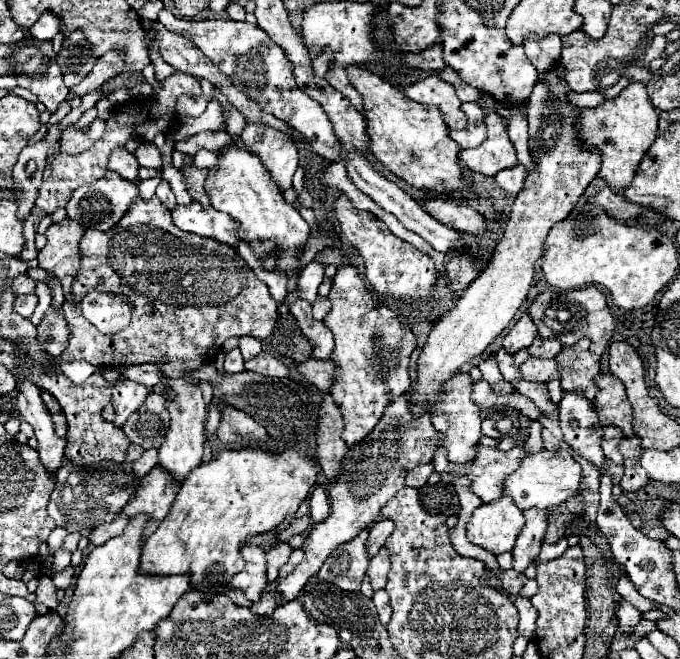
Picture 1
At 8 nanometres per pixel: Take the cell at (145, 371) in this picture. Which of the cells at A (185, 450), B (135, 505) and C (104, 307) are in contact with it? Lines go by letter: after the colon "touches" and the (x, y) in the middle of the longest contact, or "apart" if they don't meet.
A: touches (156, 382)
B: apart
C: apart

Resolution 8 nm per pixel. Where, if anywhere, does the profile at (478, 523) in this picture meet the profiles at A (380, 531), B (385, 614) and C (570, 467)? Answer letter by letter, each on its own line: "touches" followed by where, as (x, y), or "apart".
A: apart
B: apart
C: touches (513, 502)

